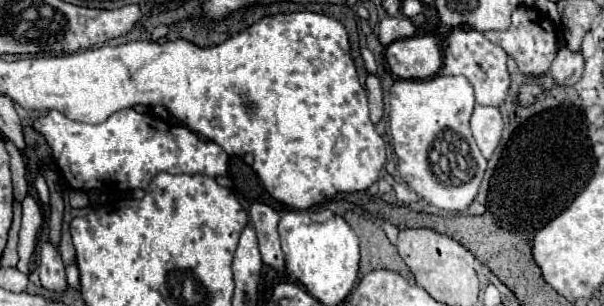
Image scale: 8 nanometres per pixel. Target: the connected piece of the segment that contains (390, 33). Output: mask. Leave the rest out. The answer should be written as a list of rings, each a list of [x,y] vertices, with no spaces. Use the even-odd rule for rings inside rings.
[[[405,16],[385,18],[379,24],[379,42],[383,46],[389,46],[397,38],[407,38],[407,36],[413,36],[413,34],[415,34],[415,24]]]

